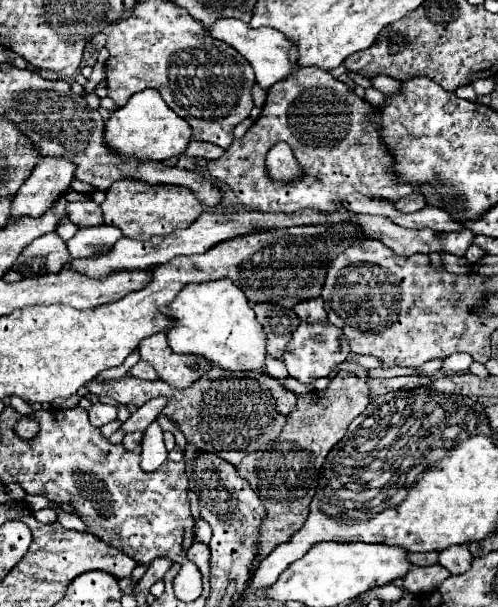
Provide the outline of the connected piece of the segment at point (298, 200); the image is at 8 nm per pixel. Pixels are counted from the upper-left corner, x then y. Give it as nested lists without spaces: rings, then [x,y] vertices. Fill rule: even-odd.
[[[314,66],[300,68],[298,72],[286,76],[282,82],[276,82],[268,90],[268,98],[260,118],[252,124],[252,128],[240,140],[234,140],[232,146],[218,160],[208,162],[210,174],[226,182],[244,206],[250,206],[252,210],[258,210],[258,212],[288,212],[290,214],[290,212],[296,212],[298,208],[316,208],[320,212],[330,214],[334,210],[340,210],[340,200],[352,192],[362,192],[364,196],[372,200],[378,198],[378,200],[396,202],[402,196],[418,192],[418,186],[394,182],[394,174],[390,172],[392,156],[386,152],[386,148],[382,146],[382,140],[378,138],[378,120],[374,120],[378,116],[374,114],[372,108],[374,106],[364,102],[364,98],[356,96],[350,86],[332,78],[330,72],[318,70]],[[278,142],[290,144],[294,158],[298,160],[302,168],[302,178],[294,182],[274,182],[270,176],[264,176],[266,154]]]

